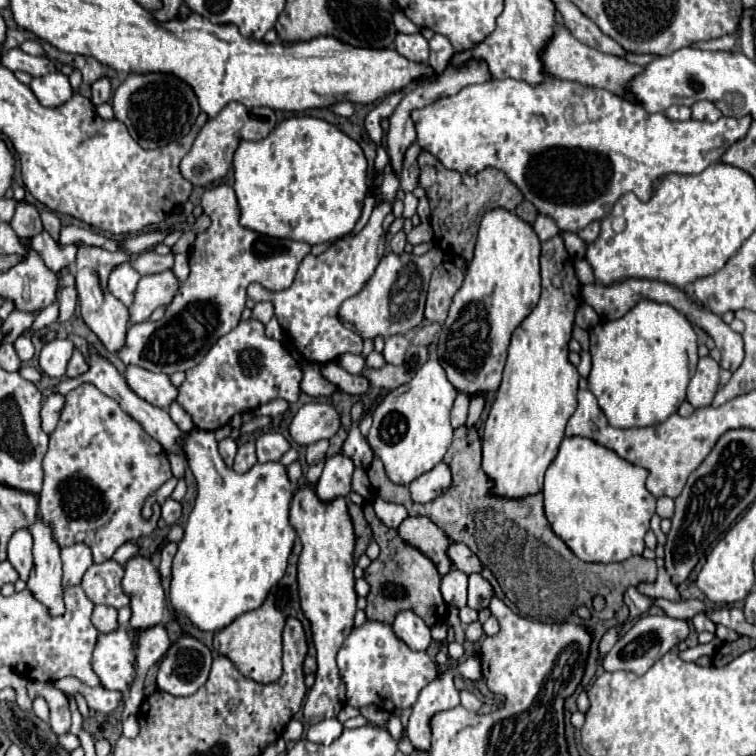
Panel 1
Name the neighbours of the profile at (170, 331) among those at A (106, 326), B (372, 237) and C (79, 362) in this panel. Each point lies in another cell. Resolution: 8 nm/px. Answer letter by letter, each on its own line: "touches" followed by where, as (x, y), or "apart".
A: touches (126, 338)
B: touches (279, 289)
C: apart

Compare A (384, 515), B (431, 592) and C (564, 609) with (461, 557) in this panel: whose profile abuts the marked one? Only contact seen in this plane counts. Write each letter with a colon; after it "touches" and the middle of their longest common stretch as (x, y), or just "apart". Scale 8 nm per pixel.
A: apart
B: apart
C: touches (470, 551)

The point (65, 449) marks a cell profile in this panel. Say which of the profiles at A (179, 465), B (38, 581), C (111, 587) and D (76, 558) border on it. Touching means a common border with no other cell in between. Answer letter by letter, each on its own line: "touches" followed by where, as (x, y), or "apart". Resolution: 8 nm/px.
A: touches (170, 465)
B: touches (51, 531)
C: touches (102, 562)
D: touches (82, 543)

